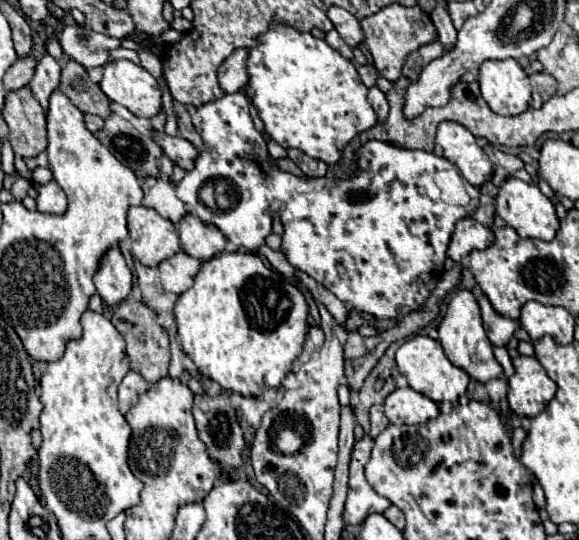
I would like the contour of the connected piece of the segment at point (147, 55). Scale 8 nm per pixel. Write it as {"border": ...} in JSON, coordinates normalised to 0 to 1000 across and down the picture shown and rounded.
{"border":[[[238,91],[235,98],[238,98],[238,106],[242,106],[242,120],[245,120],[256,135],[263,135],[273,150],[283,150],[276,109],[273,109],[263,94],[256,94],[256,91]]]}

